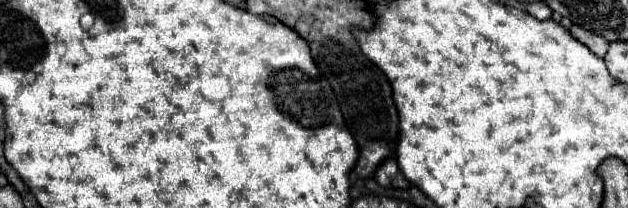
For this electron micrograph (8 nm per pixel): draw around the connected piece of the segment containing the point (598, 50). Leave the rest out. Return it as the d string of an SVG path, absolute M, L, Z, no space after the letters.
M573 25L573 27L571 27L571 33L573 33L583 45L587 45L597 57L603 57L603 55L607 53L607 47L609 47L609 41L607 41L607 39L603 39L603 37L595 35L595 33L591 33L591 31L579 27L579 25Z

